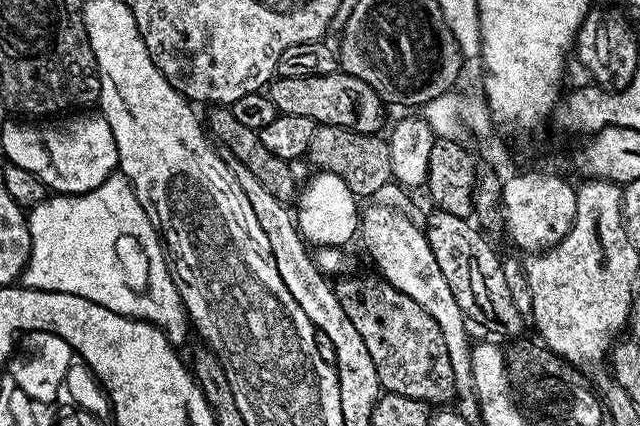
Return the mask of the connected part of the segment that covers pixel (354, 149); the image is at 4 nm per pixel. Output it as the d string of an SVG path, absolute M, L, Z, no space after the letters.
M319 125L311 136L307 159L314 163L314 168L330 171L341 177L351 193L358 197L373 197L378 189L393 179L389 144L380 134L364 135L346 127Z

